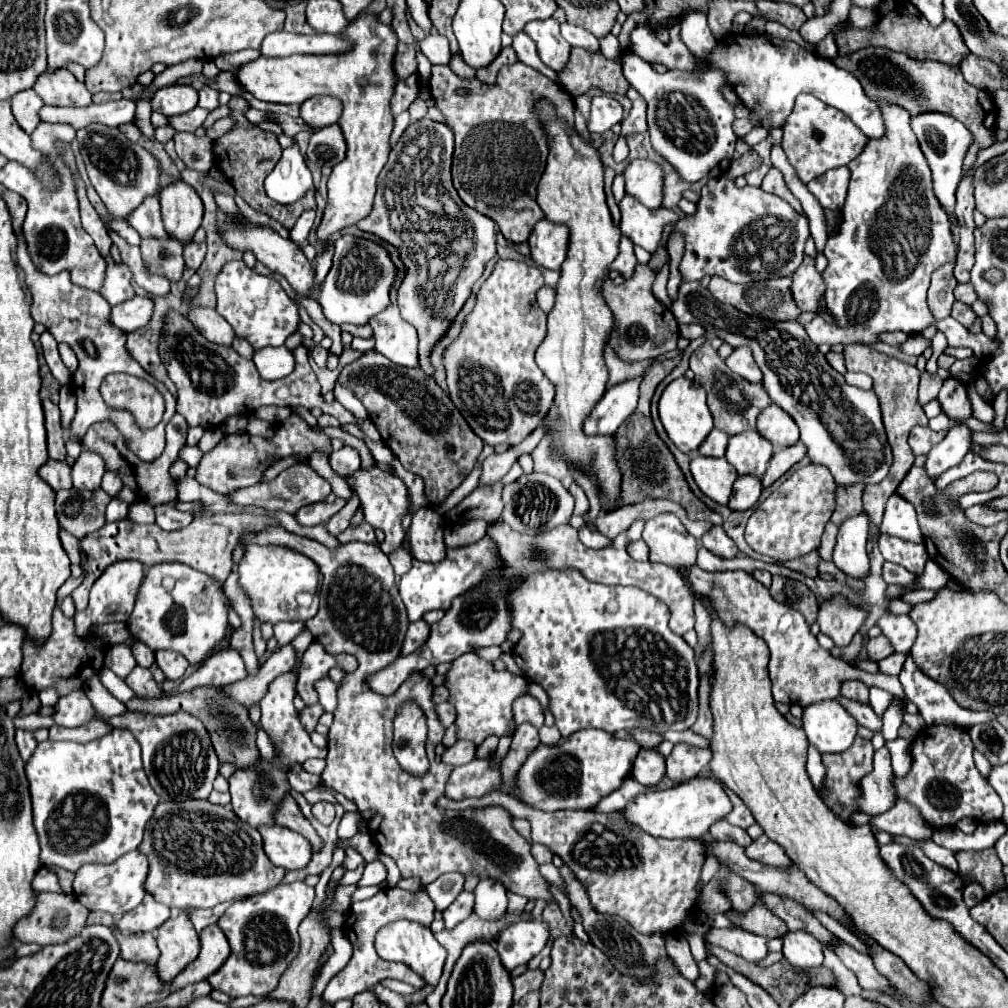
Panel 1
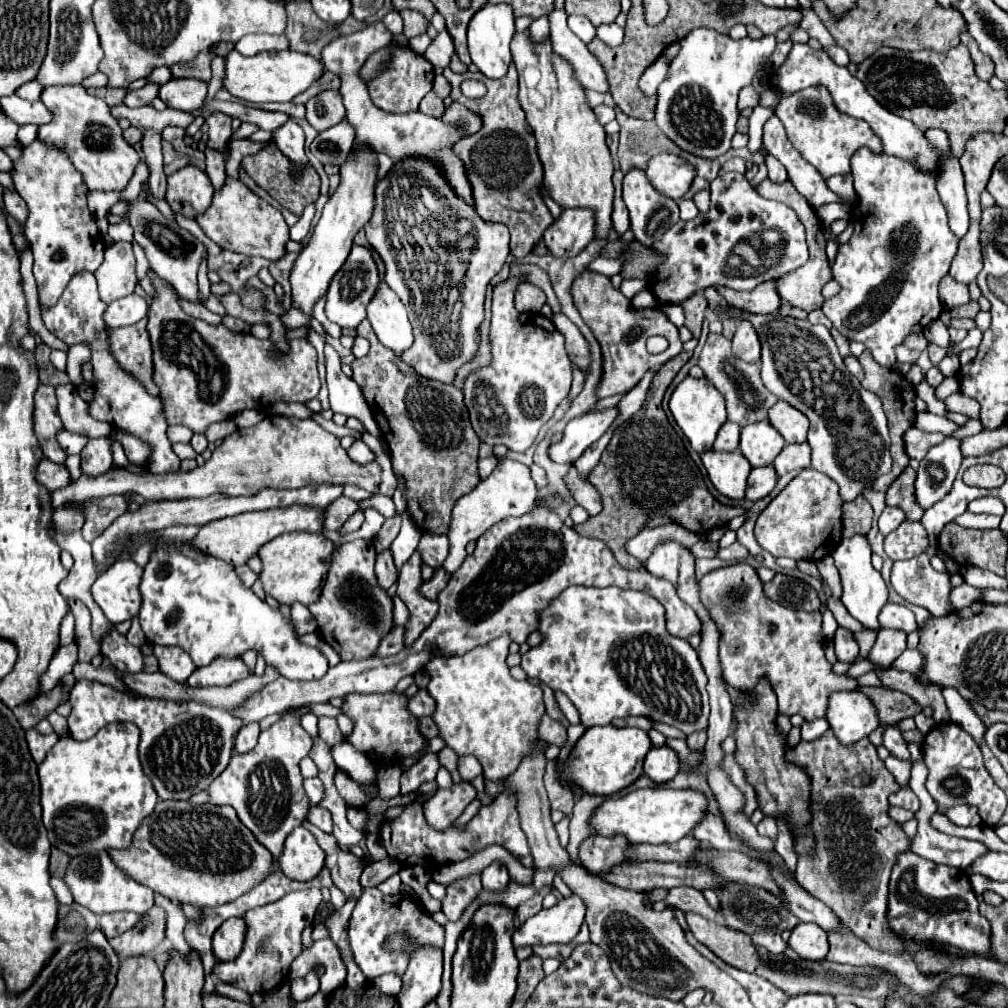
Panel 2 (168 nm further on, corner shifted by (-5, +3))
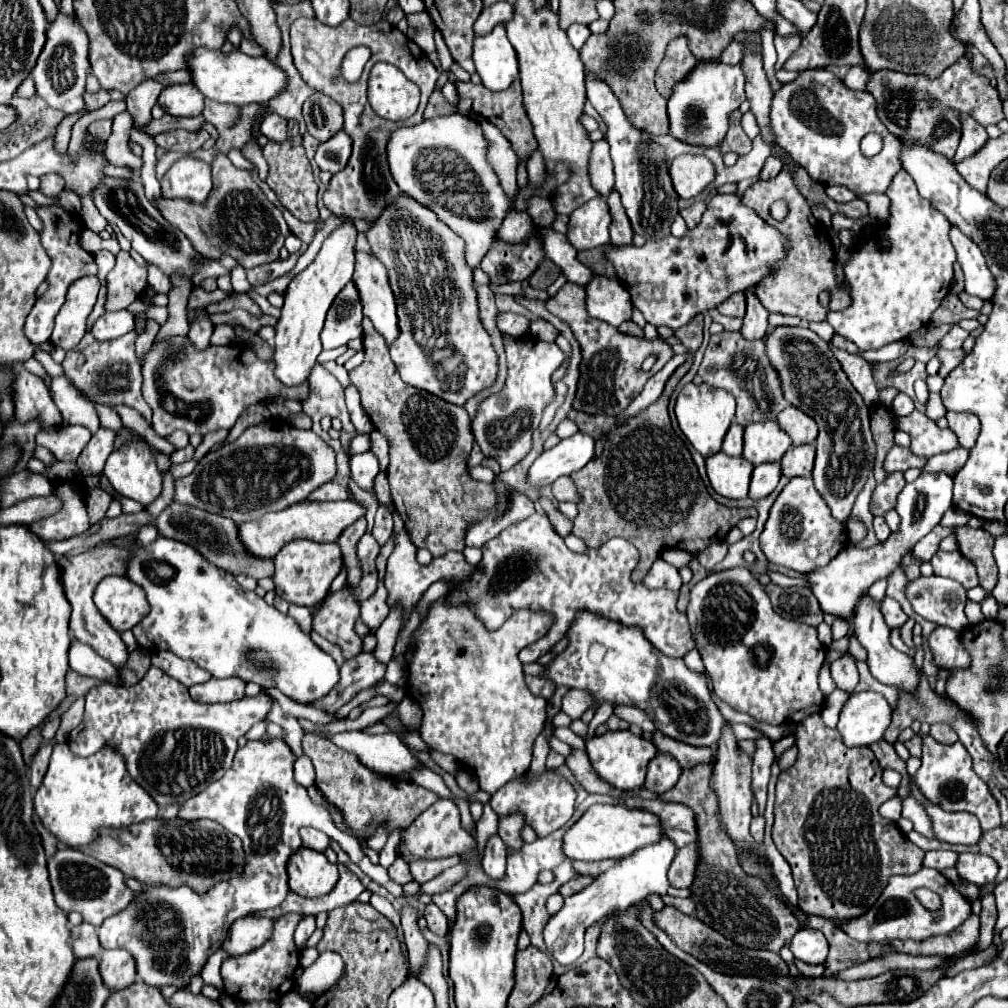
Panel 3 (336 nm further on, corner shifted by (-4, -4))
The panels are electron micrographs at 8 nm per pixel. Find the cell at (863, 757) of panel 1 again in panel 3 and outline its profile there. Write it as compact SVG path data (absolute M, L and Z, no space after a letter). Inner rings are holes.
M819 714L799 722L795 738L799 756L791 768L779 774L777 780L773 842L791 864L795 888L799 892L799 908L803 912L835 922L859 918L881 896L881 890L887 886L891 876L921 870L925 852L909 842L907 836L897 830L895 822L881 818L877 812L883 802L897 796L897 790L883 784L883 770L867 746L847 748L839 738L839 732L827 728Z

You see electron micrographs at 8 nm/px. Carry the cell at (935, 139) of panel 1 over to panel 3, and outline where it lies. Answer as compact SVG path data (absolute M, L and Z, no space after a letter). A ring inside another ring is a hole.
M951 226L951 242L957 252L957 262L965 272L965 292L971 296L979 296L981 300L991 300L995 290L995 280L985 264L985 258L979 246L961 234L957 226Z

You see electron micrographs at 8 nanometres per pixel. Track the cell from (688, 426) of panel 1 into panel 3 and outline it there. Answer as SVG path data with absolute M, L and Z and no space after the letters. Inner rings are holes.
M687 384L677 396L675 414L677 414L677 422L679 422L679 428L685 434L685 438L693 444L693 448L701 456L707 458L707 456L713 456L721 450L723 436L735 416L735 398L733 398L733 394L719 390L719 388L711 388L705 384L703 386Z

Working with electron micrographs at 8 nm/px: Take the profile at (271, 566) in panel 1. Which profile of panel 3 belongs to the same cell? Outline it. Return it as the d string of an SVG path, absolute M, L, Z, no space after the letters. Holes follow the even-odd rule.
M293 540L283 546L283 550L273 558L275 572L275 592L289 604L301 604L307 608L313 608L325 600L325 594L329 592L329 586L333 578L339 574L343 558L341 548L333 544L317 544L313 540Z

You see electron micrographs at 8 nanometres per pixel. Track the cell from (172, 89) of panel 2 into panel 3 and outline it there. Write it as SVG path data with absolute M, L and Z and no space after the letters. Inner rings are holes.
M173 84L163 88L159 106L171 116L199 116L203 100L203 94L193 84Z

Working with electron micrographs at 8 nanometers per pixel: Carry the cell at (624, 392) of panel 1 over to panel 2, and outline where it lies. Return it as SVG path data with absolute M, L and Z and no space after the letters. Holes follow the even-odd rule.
M612 407L604 413L586 413L572 419L564 429L564 437L550 445L548 457L554 463L574 463L594 441L598 441L608 431L616 417L618 409Z

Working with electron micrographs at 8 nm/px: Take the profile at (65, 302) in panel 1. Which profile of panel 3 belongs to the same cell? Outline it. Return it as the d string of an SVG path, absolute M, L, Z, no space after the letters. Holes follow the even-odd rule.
M83 276L69 286L67 300L55 316L55 328L51 334L53 346L68 351L85 336L85 320L97 302L99 288L101 284L97 276Z

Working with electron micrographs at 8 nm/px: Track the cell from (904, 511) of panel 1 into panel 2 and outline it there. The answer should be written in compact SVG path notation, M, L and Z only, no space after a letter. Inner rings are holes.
M884 507L880 519L878 519L878 527L882 535L888 535L890 531L894 531L898 527L898 523L902 523L902 519L906 519L906 515L902 513L902 509L898 507Z

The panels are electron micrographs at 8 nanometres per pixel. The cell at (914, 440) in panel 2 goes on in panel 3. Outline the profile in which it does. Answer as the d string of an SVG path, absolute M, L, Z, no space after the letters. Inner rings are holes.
M893 446L885 458L885 470L887 472L905 472L907 468L921 468L925 466L929 458L917 458L909 448L903 446Z

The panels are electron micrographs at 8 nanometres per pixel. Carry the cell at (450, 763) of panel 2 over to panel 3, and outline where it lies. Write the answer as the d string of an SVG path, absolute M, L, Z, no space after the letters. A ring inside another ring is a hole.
M361 730L343 732L331 738L339 748L353 752L365 768L373 768L381 776L395 776L399 772L415 772L425 768L395 734L371 736Z

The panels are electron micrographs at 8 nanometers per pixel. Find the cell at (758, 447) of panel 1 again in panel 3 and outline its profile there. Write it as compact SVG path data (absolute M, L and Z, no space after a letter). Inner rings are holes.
M753 422L745 428L743 458L753 466L763 462L779 462L789 446L791 438L779 428L777 422Z

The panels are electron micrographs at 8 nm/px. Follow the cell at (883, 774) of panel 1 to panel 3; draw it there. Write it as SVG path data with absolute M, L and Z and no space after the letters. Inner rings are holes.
M897 796L897 798L891 798L891 800L887 800L881 808L879 808L879 814L883 816L883 818L887 818L887 820L899 820L901 818L901 798Z

